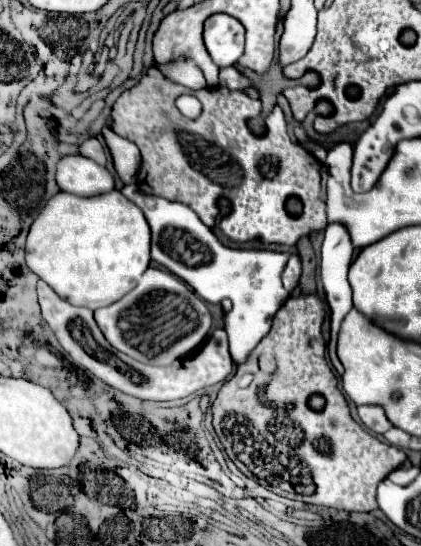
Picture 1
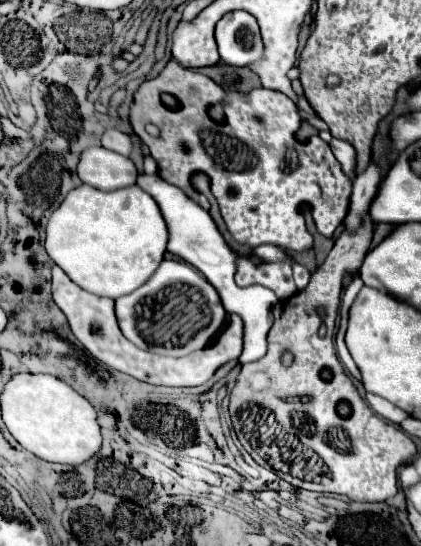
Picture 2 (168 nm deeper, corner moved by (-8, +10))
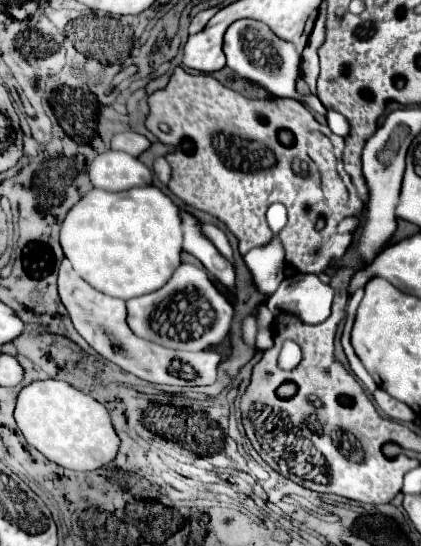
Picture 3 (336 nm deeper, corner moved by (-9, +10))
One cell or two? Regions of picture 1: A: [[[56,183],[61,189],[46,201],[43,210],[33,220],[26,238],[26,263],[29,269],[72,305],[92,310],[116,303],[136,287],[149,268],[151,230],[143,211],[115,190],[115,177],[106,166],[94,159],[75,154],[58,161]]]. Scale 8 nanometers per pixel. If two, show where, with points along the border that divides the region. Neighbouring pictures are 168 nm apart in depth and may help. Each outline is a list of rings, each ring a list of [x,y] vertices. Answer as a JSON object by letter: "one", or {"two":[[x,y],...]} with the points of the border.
{"A":{"two":[[61,190],[79,196],[100,195],[114,190]]}}

